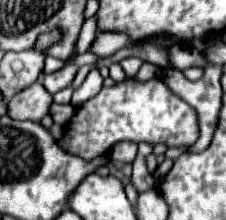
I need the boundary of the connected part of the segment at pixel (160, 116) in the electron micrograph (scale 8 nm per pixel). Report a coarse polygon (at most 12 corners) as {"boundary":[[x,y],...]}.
{"boundary":[[160,78],[76,106],[58,146],[92,160],[120,140],[192,146],[196,112]]}

